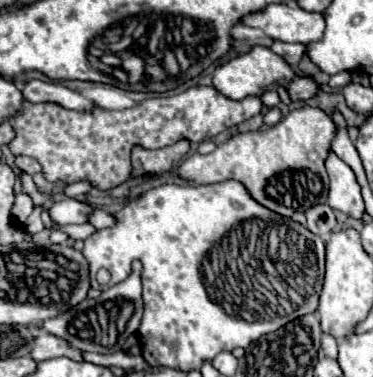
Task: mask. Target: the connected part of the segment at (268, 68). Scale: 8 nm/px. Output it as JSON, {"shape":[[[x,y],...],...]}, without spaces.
{"shape":[[[256,46],[248,54],[236,56],[230,62],[216,68],[212,78],[214,78],[214,88],[218,88],[224,96],[228,96],[232,100],[244,100],[246,96],[258,96],[260,98],[268,90],[268,86],[272,86],[272,84],[290,82],[294,78],[294,70],[282,56],[274,54],[270,48]]]}

